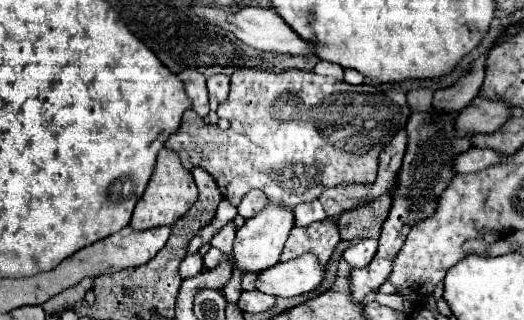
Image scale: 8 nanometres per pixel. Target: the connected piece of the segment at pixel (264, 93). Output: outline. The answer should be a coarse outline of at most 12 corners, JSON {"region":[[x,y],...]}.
{"region":[[237,69],[165,147],[237,207],[373,183],[399,87]]}

